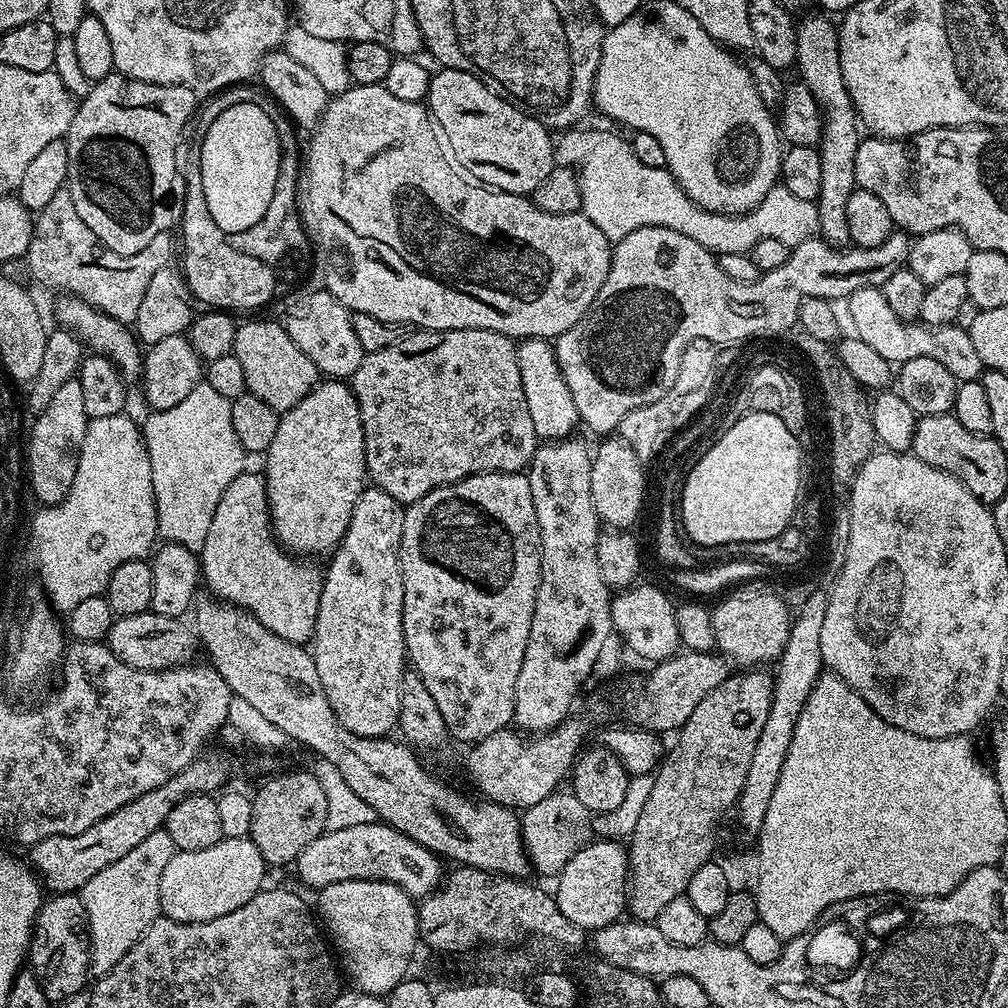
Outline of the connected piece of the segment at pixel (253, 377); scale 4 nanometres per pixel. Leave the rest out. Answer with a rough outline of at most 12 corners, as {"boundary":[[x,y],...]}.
{"boundary":[[275,319],[236,329],[248,391],[289,412],[318,383]]}

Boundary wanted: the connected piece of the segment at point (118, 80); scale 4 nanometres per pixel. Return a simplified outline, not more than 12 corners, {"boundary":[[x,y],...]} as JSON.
{"boundary":[[113,70],[66,137],[74,210],[114,254],[177,227],[198,93]]}

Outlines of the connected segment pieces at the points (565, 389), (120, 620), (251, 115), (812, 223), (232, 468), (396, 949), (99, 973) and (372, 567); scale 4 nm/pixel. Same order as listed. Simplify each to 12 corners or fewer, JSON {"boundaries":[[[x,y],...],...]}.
{"boundaries":[[[521,339],[522,394],[544,442],[581,418],[555,347]],[[117,617],[106,637],[131,669],[183,667],[198,652],[184,620]],[[248,104],[206,124],[204,192],[225,234],[266,212],[276,136]],[[565,131],[581,209],[609,242],[666,226],[719,257],[820,231],[816,201],[772,188],[708,212],[625,137]],[[201,382],[142,420],[158,533],[194,553],[246,470]],[[385,880],[319,889],[319,919],[351,987],[409,975],[417,901]],[[167,830],[80,888],[88,967],[114,970],[161,915]],[[365,487],[310,651],[338,722],[387,737],[406,671],[405,505]]]}

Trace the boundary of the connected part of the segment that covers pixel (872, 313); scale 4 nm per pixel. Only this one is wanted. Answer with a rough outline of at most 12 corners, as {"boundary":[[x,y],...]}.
{"boundary":[[880,288],[847,297],[851,331],[893,366],[985,371],[966,328],[906,322]]}

